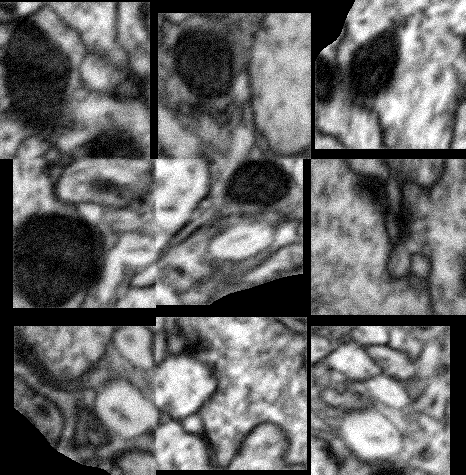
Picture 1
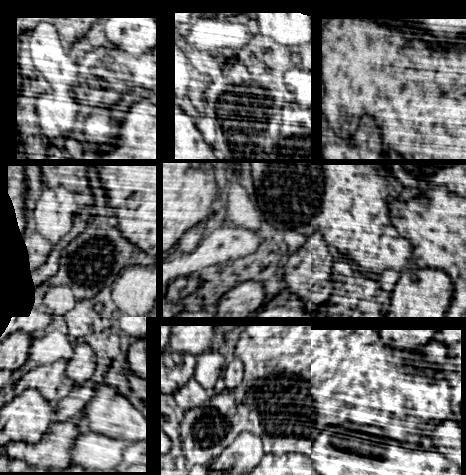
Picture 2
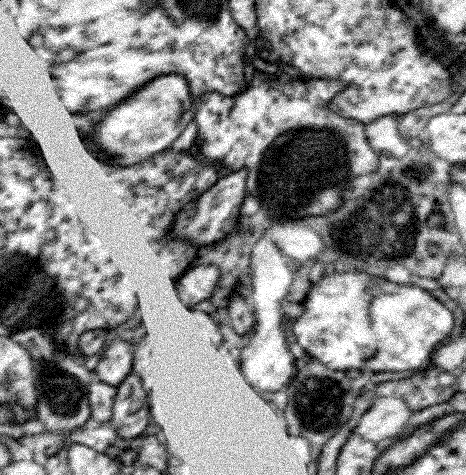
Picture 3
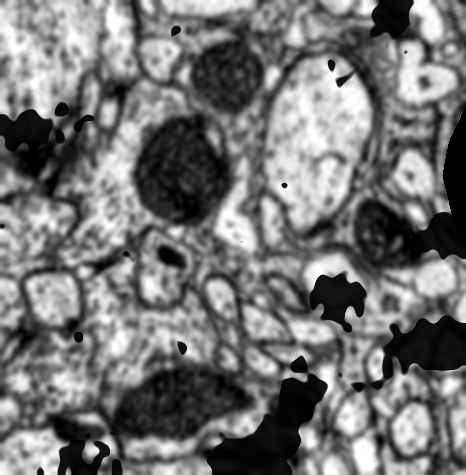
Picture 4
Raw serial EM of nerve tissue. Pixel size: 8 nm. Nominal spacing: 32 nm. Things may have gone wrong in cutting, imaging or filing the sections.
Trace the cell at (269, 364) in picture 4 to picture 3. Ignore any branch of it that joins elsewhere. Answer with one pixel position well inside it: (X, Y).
(114, 365)

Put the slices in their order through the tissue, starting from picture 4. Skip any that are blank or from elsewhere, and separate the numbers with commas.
4, 1, 2, 3

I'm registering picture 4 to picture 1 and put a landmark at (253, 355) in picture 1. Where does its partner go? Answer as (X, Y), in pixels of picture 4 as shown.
(88, 365)

